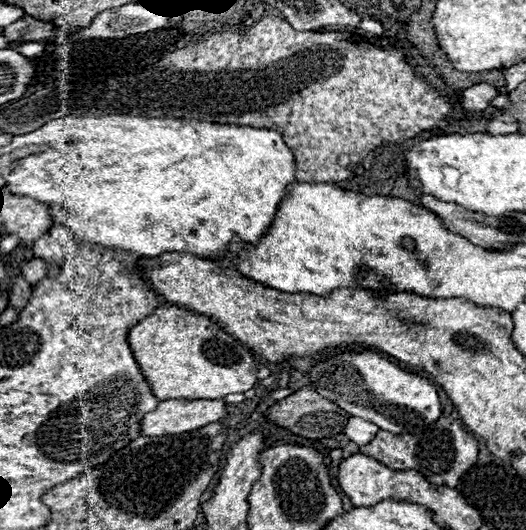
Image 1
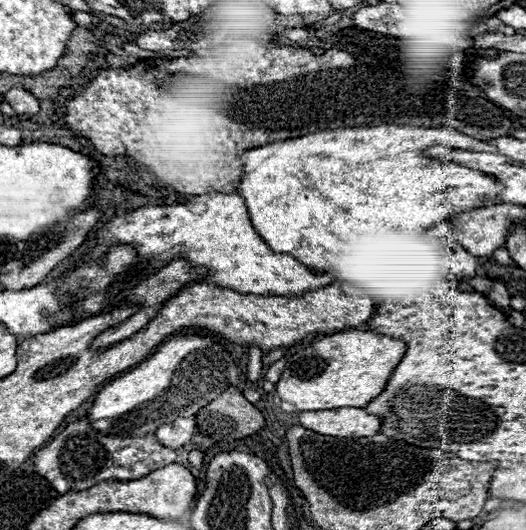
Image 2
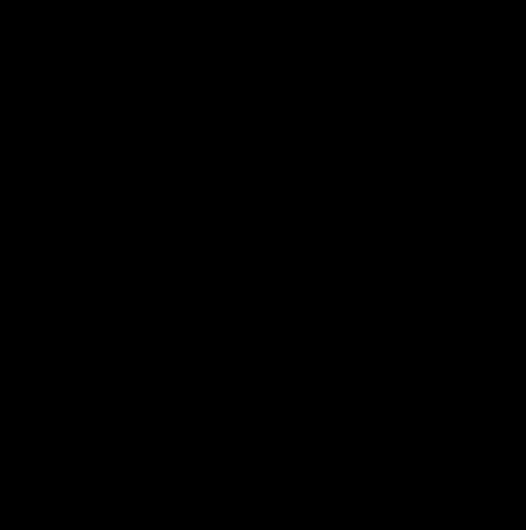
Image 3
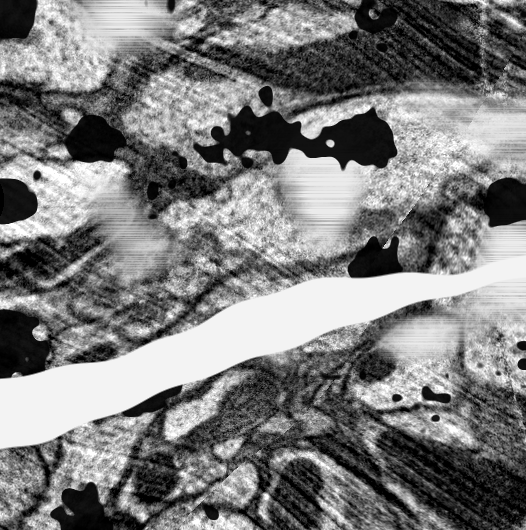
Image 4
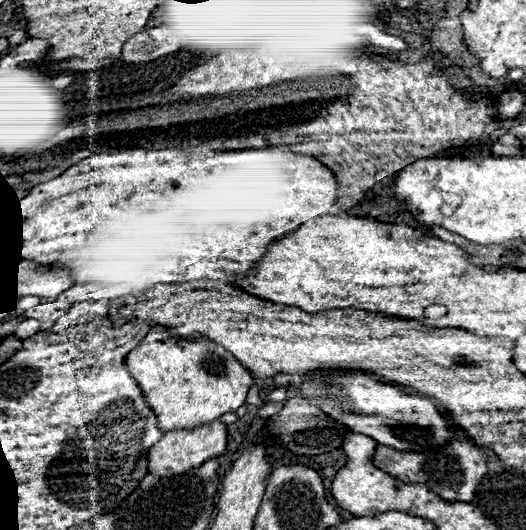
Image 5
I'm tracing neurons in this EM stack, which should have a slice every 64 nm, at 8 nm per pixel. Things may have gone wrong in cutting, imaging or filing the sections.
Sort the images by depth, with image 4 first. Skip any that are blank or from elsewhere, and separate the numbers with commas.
4, 2, 1, 5

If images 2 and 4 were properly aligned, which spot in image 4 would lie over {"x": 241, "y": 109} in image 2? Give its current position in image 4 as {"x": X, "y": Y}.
{"x": 281, "y": 72}

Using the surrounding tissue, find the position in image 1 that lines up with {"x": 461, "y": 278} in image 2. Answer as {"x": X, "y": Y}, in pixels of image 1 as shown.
{"x": 58, "y": 259}

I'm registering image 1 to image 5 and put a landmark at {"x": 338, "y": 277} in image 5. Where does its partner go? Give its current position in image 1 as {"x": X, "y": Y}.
{"x": 340, "y": 257}

